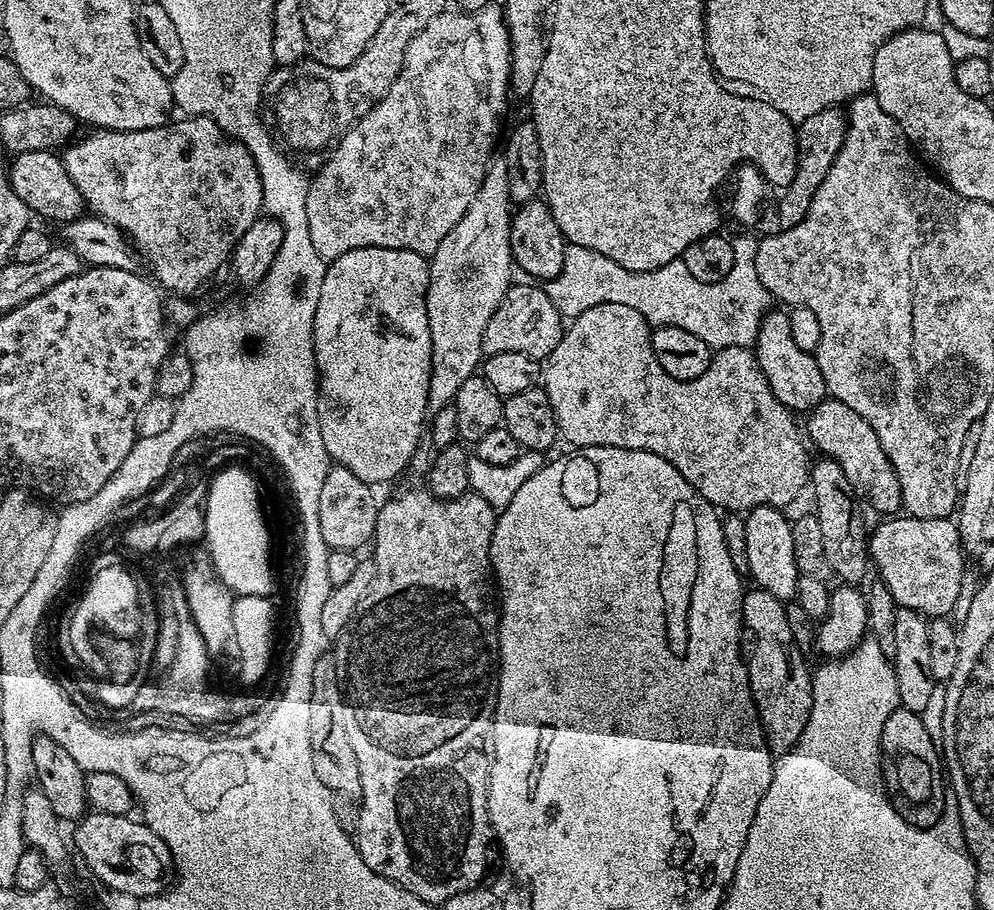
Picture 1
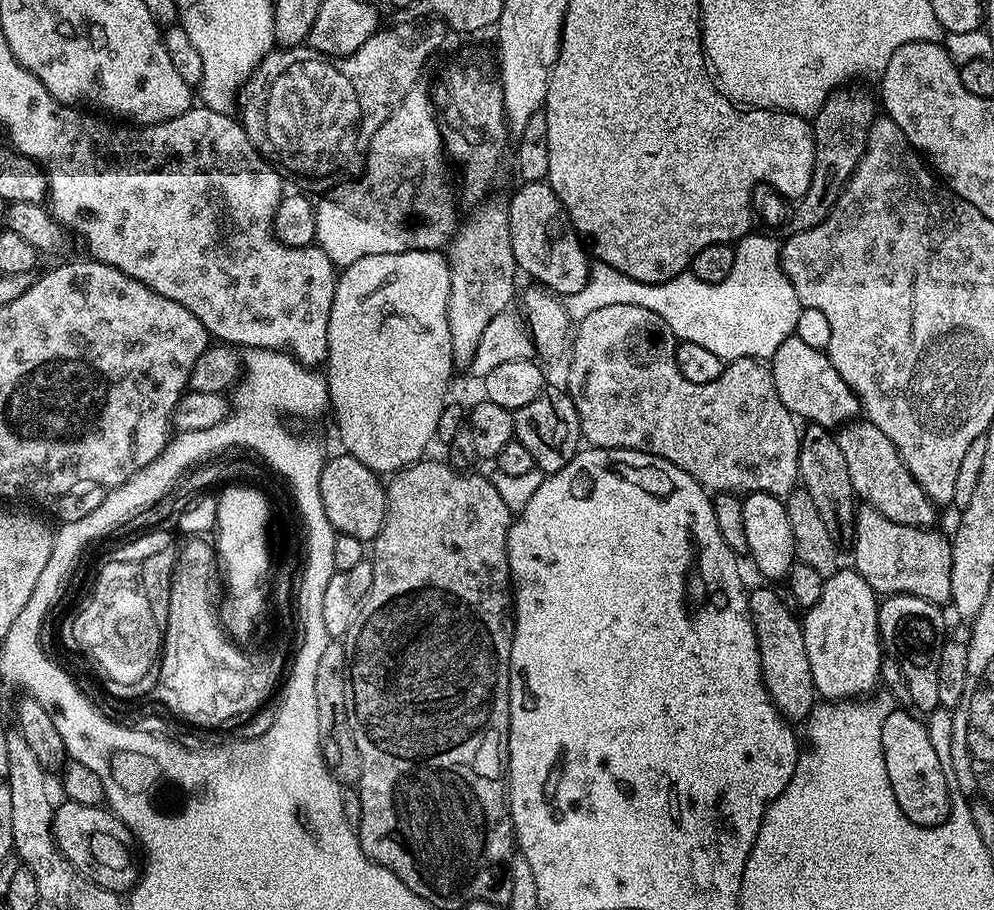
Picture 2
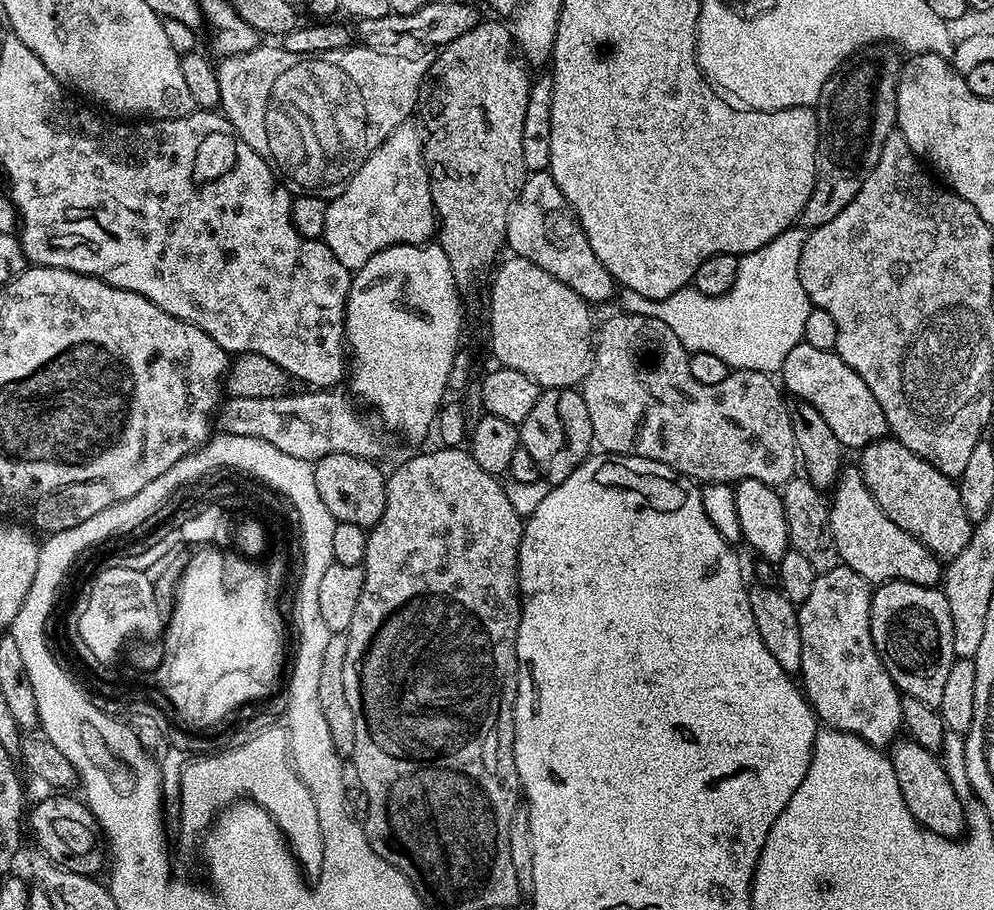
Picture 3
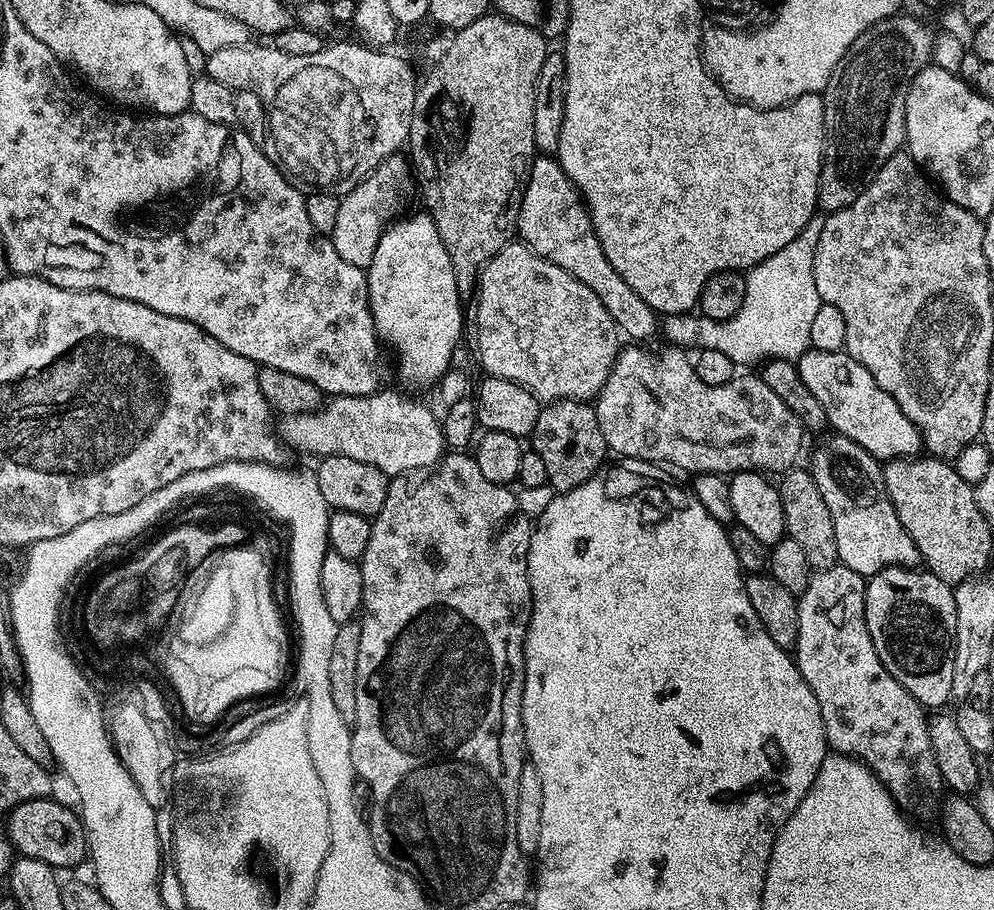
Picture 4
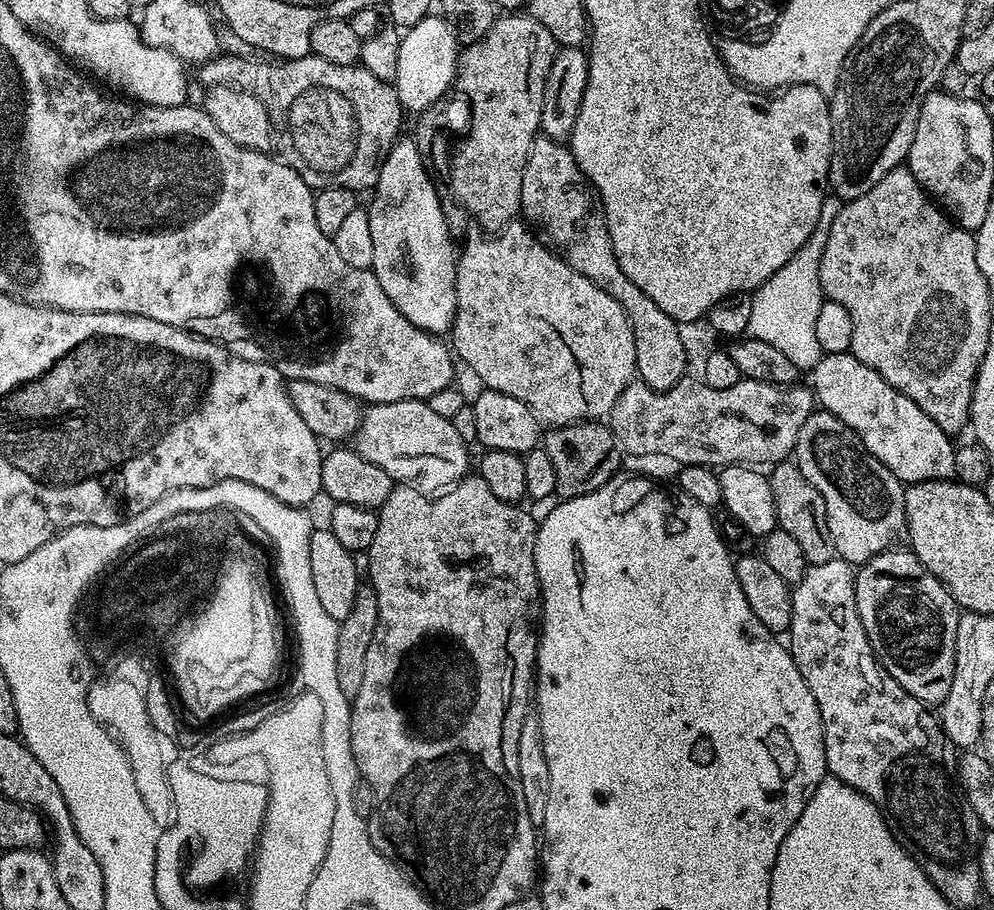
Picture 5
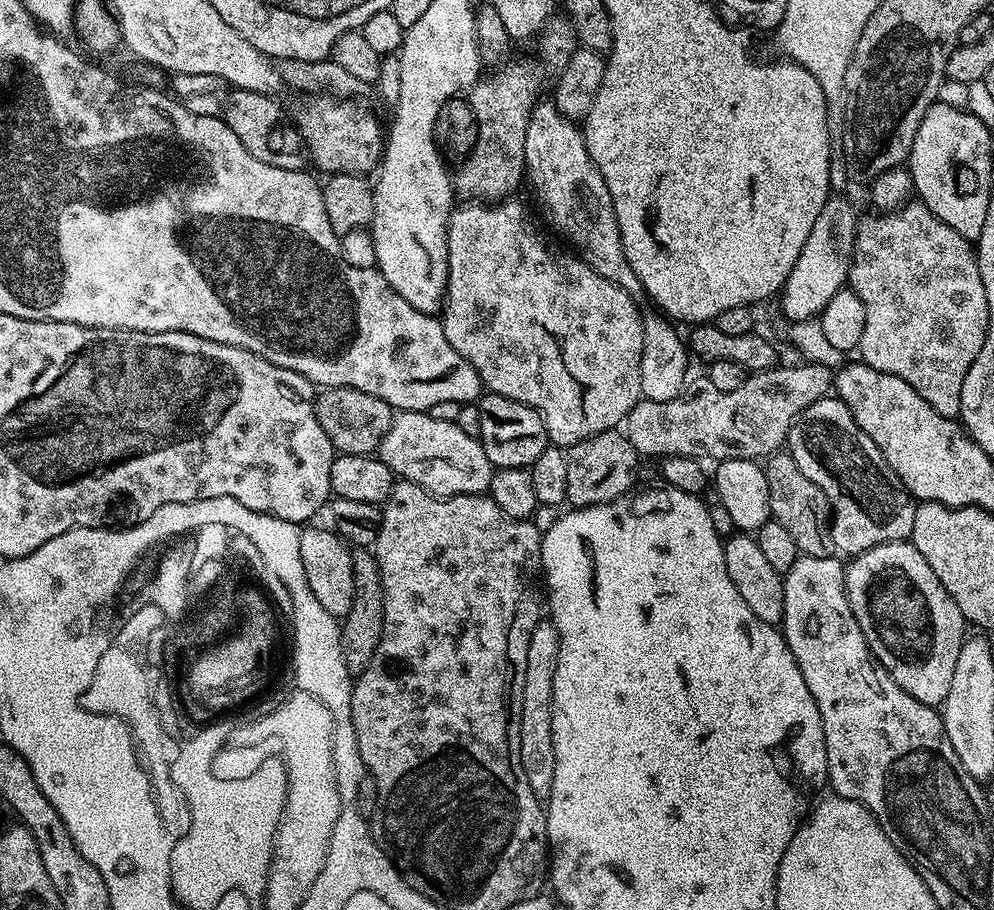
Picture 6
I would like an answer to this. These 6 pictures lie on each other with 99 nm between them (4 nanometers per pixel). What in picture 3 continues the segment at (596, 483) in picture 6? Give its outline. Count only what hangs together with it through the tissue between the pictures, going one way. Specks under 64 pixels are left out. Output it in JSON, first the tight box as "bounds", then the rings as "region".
{"bounds":[518,388,594,486],"region":[[[576,388],[543,389],[538,402],[534,402],[530,414],[526,414],[518,427],[520,447],[534,457],[541,477],[552,486],[566,482],[566,478],[574,474],[574,470],[583,460],[588,459],[594,448],[590,410],[586,410],[584,397]]]}

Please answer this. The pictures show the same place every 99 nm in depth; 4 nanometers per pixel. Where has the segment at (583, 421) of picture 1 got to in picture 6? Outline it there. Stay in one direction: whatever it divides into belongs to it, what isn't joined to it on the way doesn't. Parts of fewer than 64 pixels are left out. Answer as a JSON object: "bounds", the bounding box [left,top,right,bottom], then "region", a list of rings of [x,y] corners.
{"bounds":[626,362,834,461],"region":[[[799,362],[793,368],[777,366],[768,368],[765,372],[751,373],[739,386],[738,390],[722,393],[717,387],[712,386],[706,378],[693,379],[685,387],[684,392],[670,402],[650,402],[641,399],[628,411],[626,421],[626,435],[634,450],[641,456],[713,456],[713,461],[722,460],[755,460],[767,458],[773,452],[779,452],[785,447],[788,431],[793,422],[807,410],[814,402],[823,396],[829,395],[834,388],[833,369],[821,364]]]}

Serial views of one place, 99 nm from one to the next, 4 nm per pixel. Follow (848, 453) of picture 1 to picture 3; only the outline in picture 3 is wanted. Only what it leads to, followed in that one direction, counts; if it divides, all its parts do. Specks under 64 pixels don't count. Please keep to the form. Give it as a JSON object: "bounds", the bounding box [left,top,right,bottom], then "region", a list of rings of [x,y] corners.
{"bounds":[858,438,974,562],"region":[[[895,438],[875,440],[872,444],[867,444],[859,456],[858,467],[862,478],[870,494],[874,494],[878,506],[882,506],[882,514],[886,514],[886,518],[890,518],[894,526],[902,526],[906,534],[918,538],[922,546],[926,546],[944,562],[953,560],[955,556],[962,554],[962,550],[966,550],[966,542],[970,542],[974,522],[966,514],[966,506],[962,506],[960,486],[953,477],[942,474],[942,470],[930,466],[930,462],[926,462],[918,454],[906,450],[906,446],[902,446],[902,442]]]}

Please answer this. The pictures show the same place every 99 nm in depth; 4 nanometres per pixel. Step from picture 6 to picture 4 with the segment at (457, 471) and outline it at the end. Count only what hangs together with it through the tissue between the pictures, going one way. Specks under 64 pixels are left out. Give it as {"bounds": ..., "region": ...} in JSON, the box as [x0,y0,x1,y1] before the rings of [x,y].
{"bounds":[278,390,446,478],"region":[[[381,390],[368,396],[334,396],[317,412],[285,416],[279,422],[278,435],[289,449],[309,452],[315,458],[354,458],[378,466],[390,478],[423,473],[439,464],[446,452],[437,413],[435,416],[426,405],[400,392]]]}

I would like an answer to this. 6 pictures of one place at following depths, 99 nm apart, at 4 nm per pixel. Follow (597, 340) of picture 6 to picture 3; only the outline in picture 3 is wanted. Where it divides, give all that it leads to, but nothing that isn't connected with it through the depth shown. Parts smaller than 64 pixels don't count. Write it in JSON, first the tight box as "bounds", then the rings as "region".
{"bounds":[488,256,594,389],"region":[[[512,256],[502,264],[495,269],[497,272],[492,280],[492,301],[488,304],[488,340],[492,343],[495,363],[501,368],[526,374],[526,378],[540,385],[541,389],[576,388],[583,385],[594,351],[593,309],[588,301],[574,294],[566,282],[558,282],[554,274],[546,274],[542,266],[534,266],[534,262],[526,258]]]}

